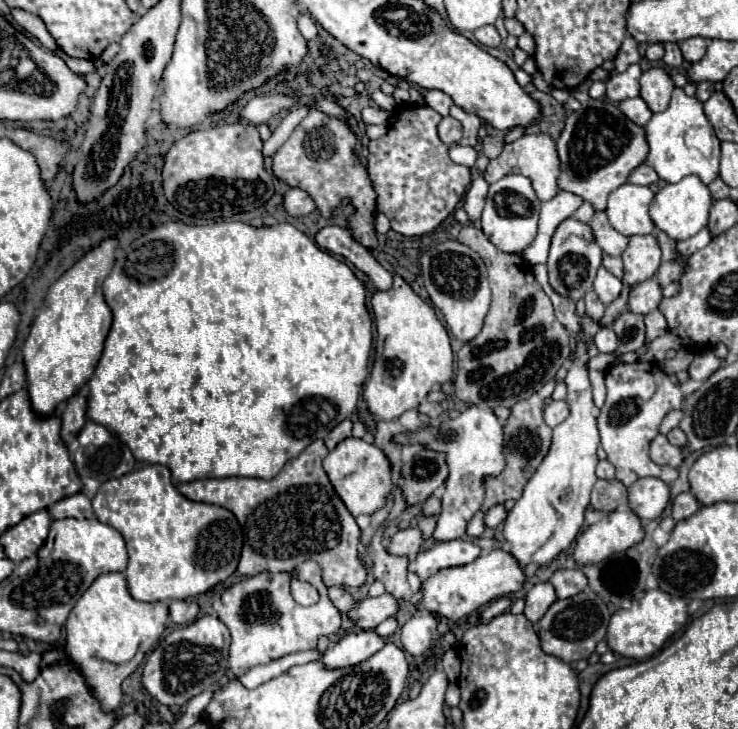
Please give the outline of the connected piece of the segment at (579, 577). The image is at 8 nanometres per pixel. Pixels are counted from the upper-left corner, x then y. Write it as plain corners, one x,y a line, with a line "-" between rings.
557,569
549,583
555,587
557,599
569,599
587,587
587,577
581,573
581,569

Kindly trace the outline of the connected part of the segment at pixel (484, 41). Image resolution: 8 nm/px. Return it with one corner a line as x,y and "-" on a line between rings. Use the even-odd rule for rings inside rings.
485,25
485,27
477,29
477,31
475,31
475,37
477,37
477,41
479,41
481,45
485,45
485,47
499,47
499,45
501,45
501,37
499,37
495,25

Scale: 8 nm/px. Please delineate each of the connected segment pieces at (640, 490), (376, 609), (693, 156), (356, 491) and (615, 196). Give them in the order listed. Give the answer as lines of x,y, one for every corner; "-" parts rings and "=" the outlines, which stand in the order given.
645,477
627,487
627,499
631,511
635,511
641,521
659,519
669,503
669,485
661,479
=
331,587
329,589
331,603
345,613
359,629
375,629
381,621
387,617
393,617
397,613
397,599
389,593
383,593
379,597
363,597
353,599
353,595
345,587
=
675,89
669,107
661,113
655,113
643,129
649,145
645,165
653,167
659,179
677,183
687,175
697,175
705,185
709,185
719,175
719,139
703,113
703,103
685,95
683,89
=
347,437
345,441
341,441
333,451
327,453
327,457
323,459
323,469
331,481
331,485
335,487
337,495
341,497
341,501
345,503
345,507
349,509
349,513
353,517
361,515
361,513
375,513
377,509
381,509
387,501
387,495
391,491
391,467
389,461
385,457
385,453
381,449
377,449
373,443
367,443
363,439
355,439
355,437
=
623,183
607,199
607,219
615,231
625,237
649,235
655,225
649,217
649,205
653,201
653,191
649,187

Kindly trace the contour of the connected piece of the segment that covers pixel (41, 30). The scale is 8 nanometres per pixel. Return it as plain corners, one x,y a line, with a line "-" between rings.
13,9
11,15
13,15
13,19
15,19
27,33
31,33
33,37
37,37
43,47
47,47
47,49
51,49
51,51
57,51
55,39
49,35
45,23
43,23
37,15
31,15
31,13
21,11
21,9

